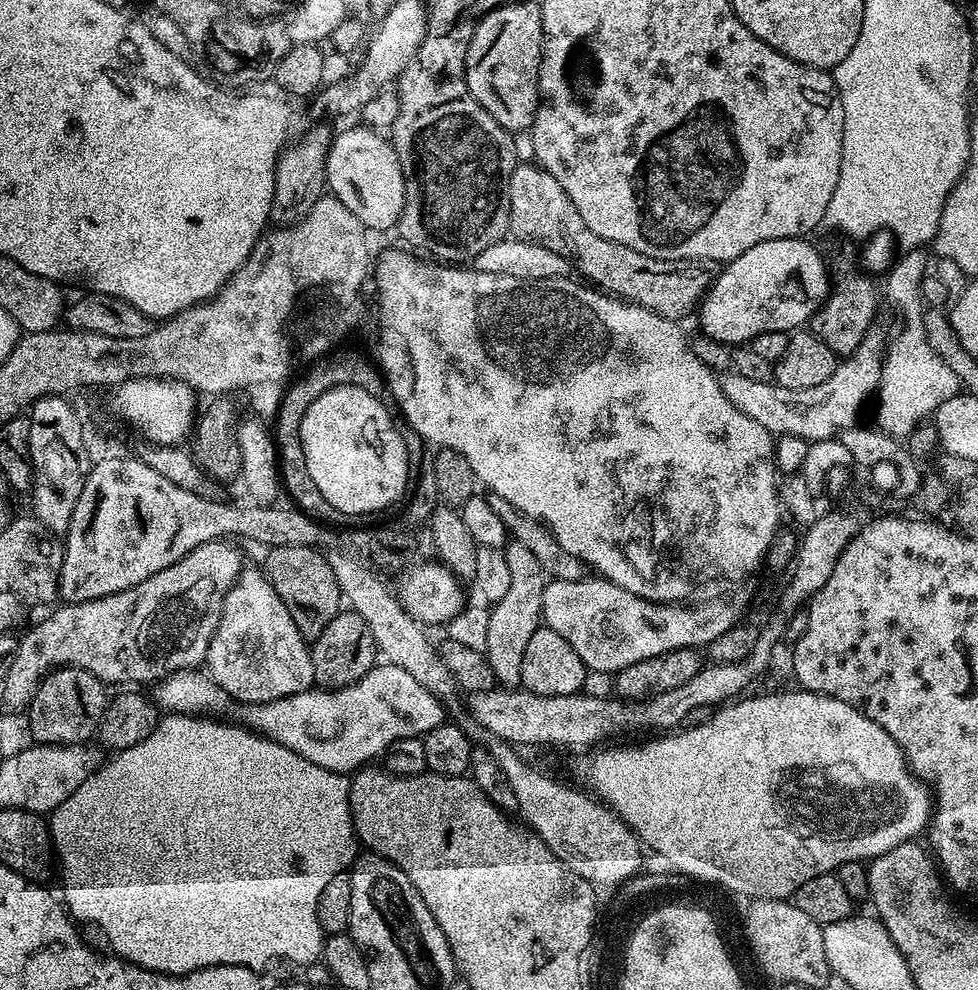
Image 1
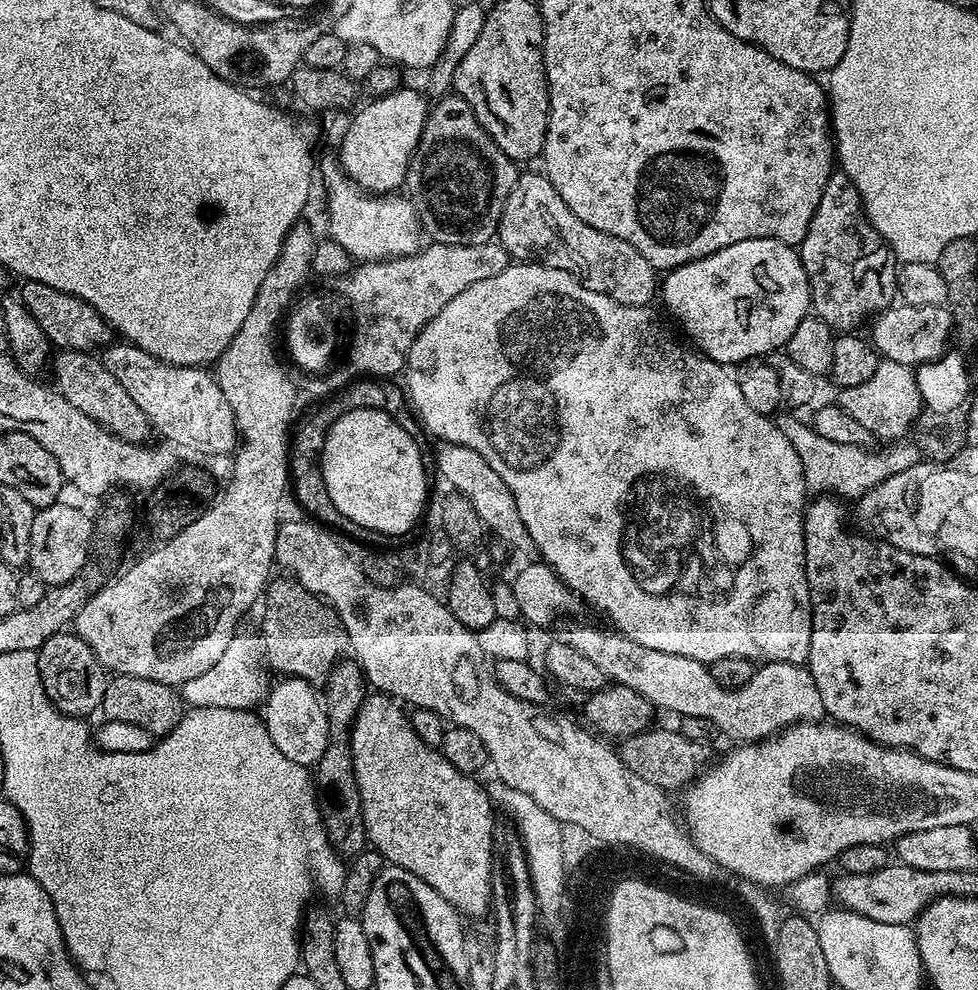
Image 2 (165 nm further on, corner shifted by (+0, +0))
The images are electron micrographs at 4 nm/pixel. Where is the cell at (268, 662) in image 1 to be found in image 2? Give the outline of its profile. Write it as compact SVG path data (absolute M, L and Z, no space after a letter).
M286 676L277 679L277 684L267 689L263 701L262 719L270 734L270 742L290 758L290 762L298 762L302 767L311 769L326 754L328 745L328 714L311 683L297 676Z

